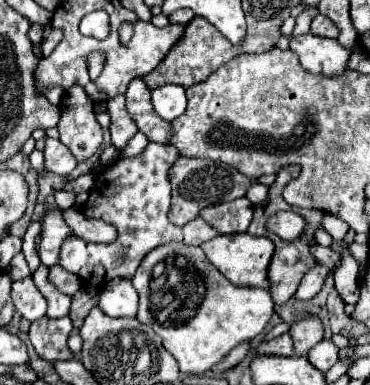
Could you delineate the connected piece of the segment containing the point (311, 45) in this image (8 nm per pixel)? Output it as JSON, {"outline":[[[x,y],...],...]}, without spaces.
{"outline":[[[305,34],[305,36],[291,38],[291,50],[299,56],[301,66],[303,66],[307,72],[311,72],[311,74],[317,74],[317,76],[341,76],[343,72],[349,70],[351,50],[349,50],[349,48],[343,48],[337,40],[317,38],[317,36],[313,36],[313,34]]]}

